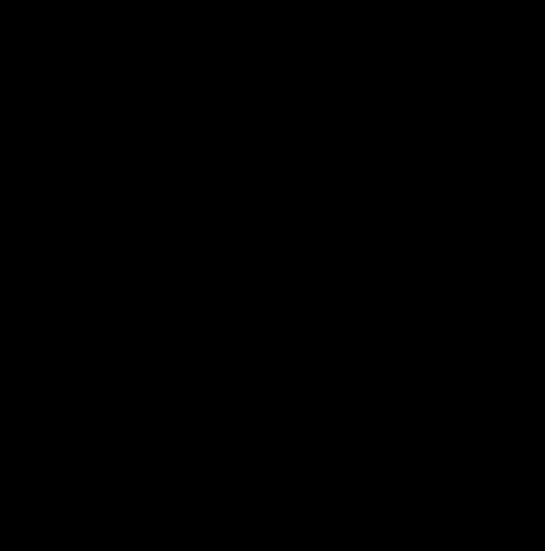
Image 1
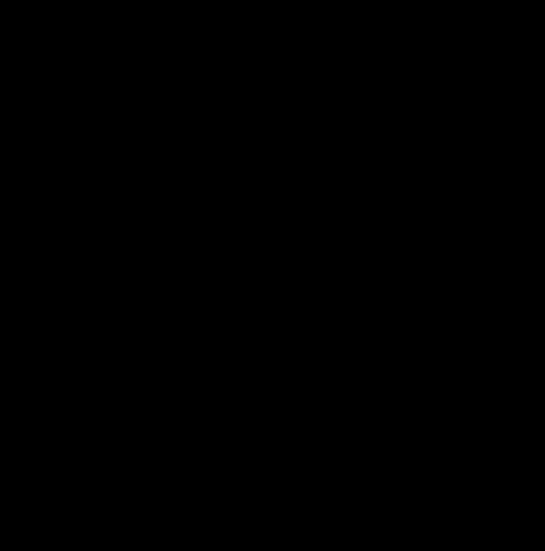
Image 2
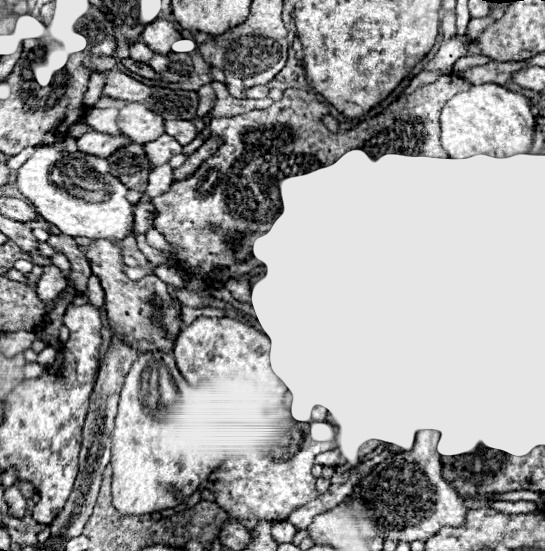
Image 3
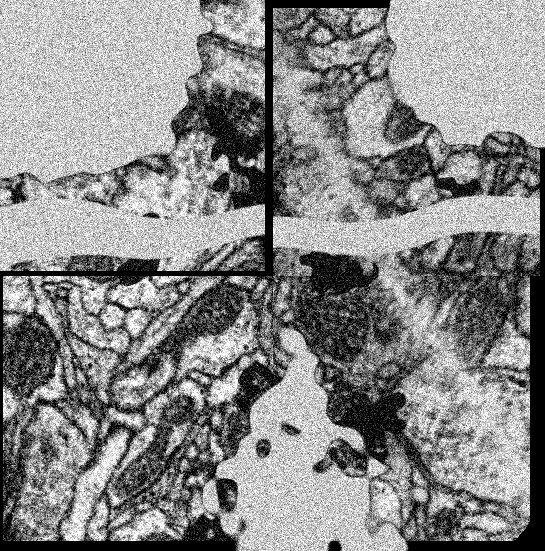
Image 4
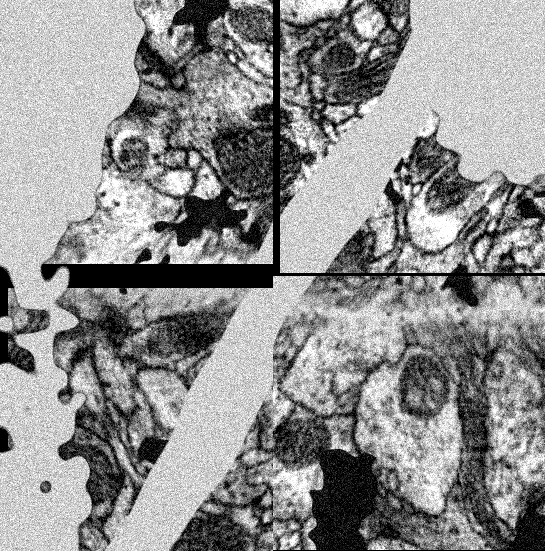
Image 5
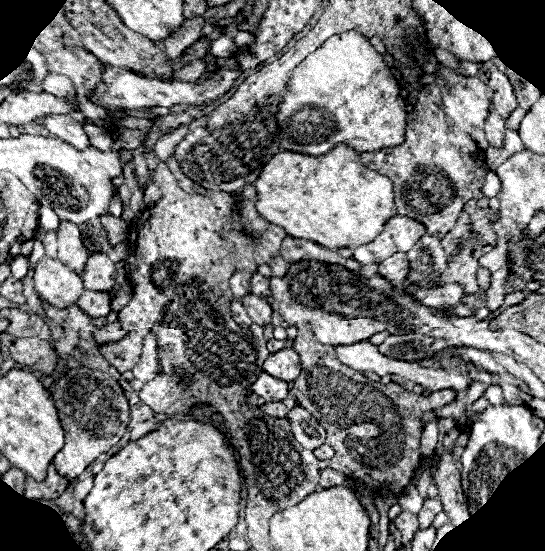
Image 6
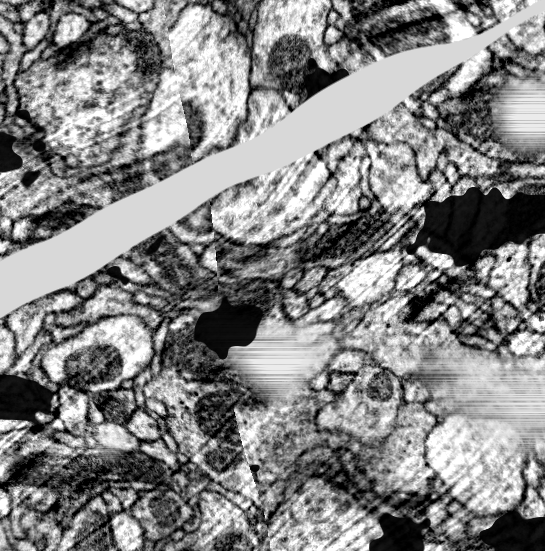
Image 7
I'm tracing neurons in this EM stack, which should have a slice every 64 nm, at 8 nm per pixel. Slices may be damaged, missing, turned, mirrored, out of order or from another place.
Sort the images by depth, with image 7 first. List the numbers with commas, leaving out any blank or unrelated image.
7, 5, 3, 4, 6

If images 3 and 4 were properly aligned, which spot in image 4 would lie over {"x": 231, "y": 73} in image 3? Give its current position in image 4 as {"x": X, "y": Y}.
{"x": 471, "y": 297}

